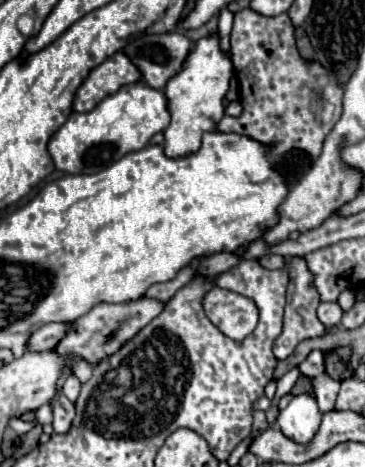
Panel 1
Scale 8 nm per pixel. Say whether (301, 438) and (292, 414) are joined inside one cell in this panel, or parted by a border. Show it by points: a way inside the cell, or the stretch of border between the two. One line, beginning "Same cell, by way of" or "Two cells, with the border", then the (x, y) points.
Same cell, by way of (305, 432)

